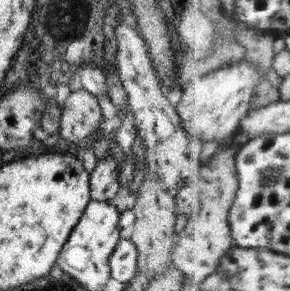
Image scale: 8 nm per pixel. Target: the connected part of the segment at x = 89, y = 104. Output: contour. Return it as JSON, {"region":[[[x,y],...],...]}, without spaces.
{"region":[[[75,90],[62,104],[57,132],[66,144],[73,142],[77,146],[84,146],[99,132],[97,129],[101,119],[97,98],[86,90]]]}

